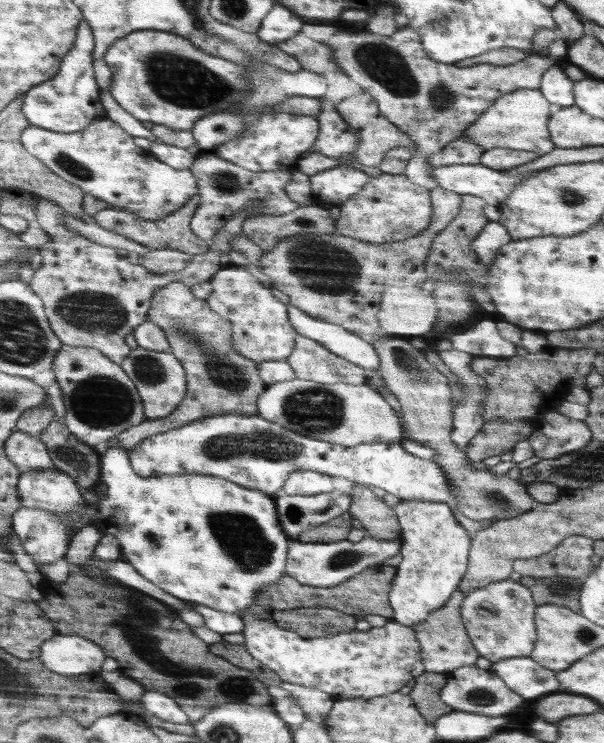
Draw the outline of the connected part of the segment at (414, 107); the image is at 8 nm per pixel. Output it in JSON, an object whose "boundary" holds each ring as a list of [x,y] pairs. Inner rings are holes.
{"boundary":[[[404,25],[390,36],[362,31],[338,30],[330,39],[322,41],[334,47],[334,61],[340,70],[359,84],[363,92],[372,95],[382,113],[414,143],[416,152],[409,158],[403,174],[422,187],[438,187],[430,157],[462,134],[478,116],[488,110],[494,100],[514,90],[536,90],[542,74],[554,66],[556,59],[546,55],[532,55],[522,62],[508,66],[479,64],[459,67],[431,60],[422,48],[420,34]]]}

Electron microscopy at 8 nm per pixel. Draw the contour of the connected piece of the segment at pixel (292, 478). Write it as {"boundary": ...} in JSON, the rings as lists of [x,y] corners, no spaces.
{"boundary":[[[298,470],[290,473],[282,488],[286,495],[313,496],[330,493],[335,489],[335,478],[314,470]]]}

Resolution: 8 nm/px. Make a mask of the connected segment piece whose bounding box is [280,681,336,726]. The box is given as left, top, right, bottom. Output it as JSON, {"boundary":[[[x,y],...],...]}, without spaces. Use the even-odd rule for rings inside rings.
{"boundary":[[[281,681],[280,688],[288,692],[289,698],[302,710],[305,718],[324,726],[336,698],[316,687],[305,687],[291,682]]]}

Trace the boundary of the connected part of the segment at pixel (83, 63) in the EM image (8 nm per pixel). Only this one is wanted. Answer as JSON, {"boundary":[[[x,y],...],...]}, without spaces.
{"boundary":[[[83,21],[78,26],[72,49],[62,58],[58,74],[24,93],[22,114],[26,116],[30,126],[38,126],[54,132],[73,133],[84,130],[94,120],[107,118],[93,73],[94,46],[95,40],[91,27]]]}

